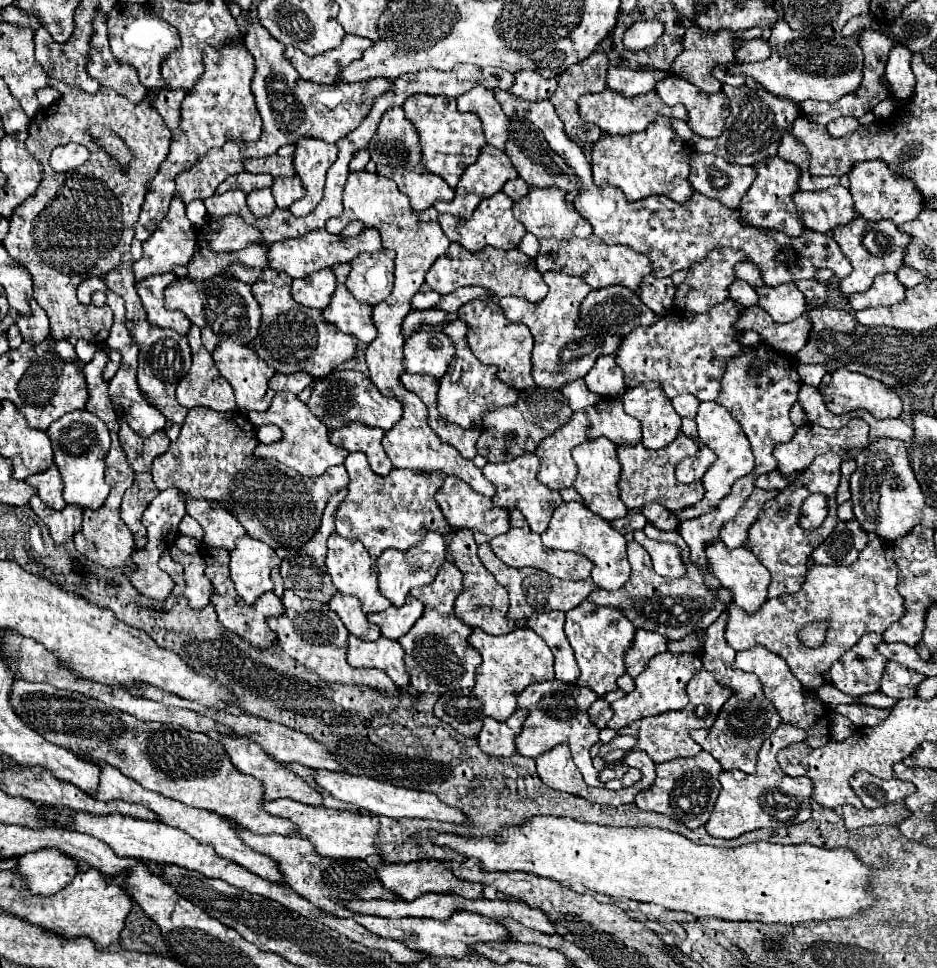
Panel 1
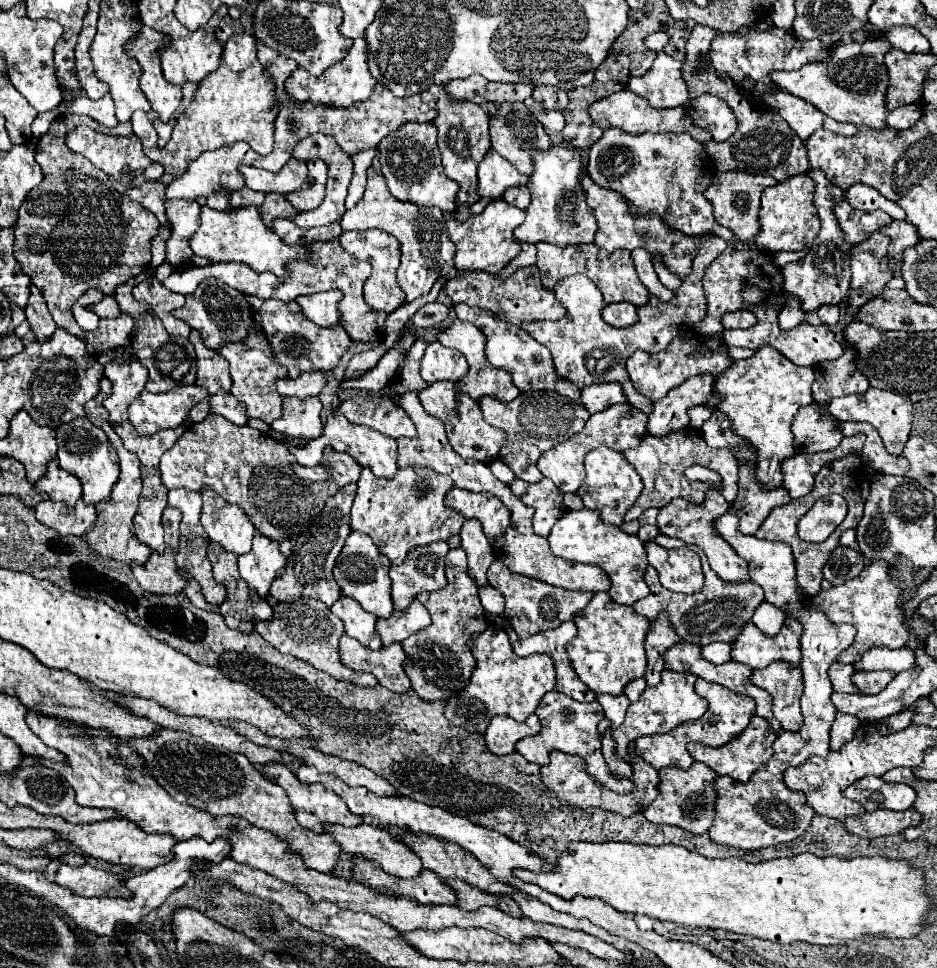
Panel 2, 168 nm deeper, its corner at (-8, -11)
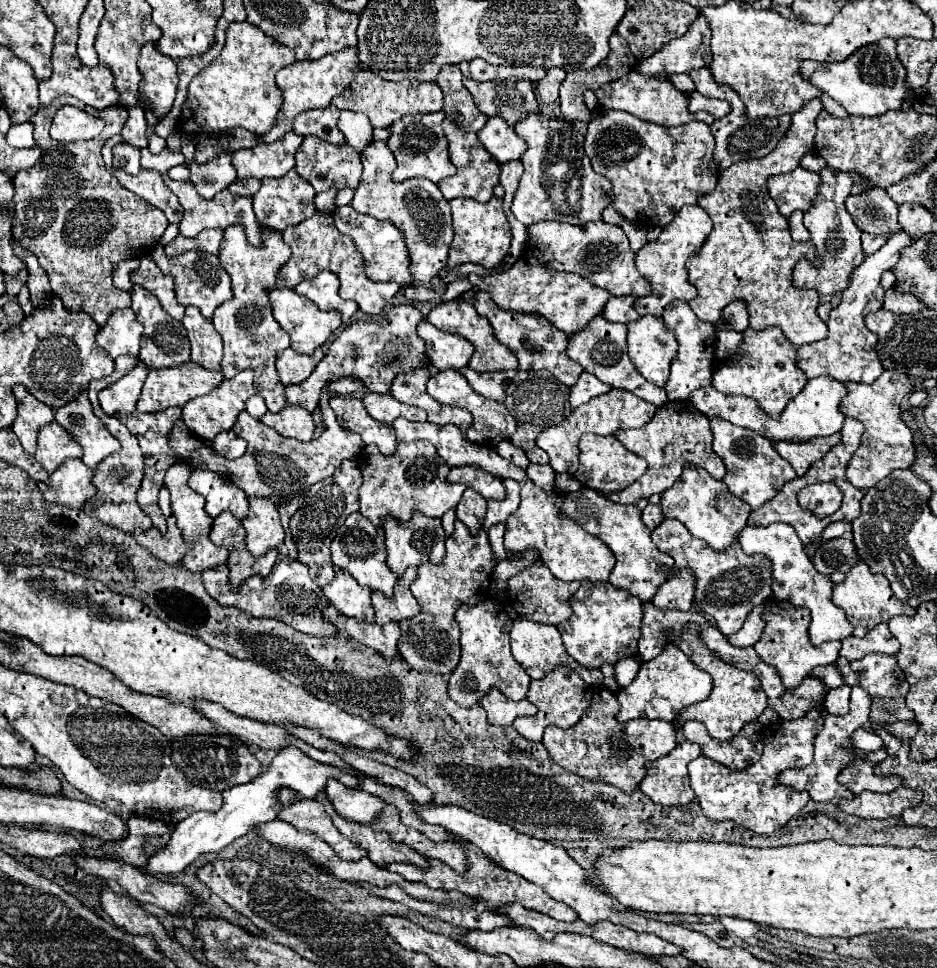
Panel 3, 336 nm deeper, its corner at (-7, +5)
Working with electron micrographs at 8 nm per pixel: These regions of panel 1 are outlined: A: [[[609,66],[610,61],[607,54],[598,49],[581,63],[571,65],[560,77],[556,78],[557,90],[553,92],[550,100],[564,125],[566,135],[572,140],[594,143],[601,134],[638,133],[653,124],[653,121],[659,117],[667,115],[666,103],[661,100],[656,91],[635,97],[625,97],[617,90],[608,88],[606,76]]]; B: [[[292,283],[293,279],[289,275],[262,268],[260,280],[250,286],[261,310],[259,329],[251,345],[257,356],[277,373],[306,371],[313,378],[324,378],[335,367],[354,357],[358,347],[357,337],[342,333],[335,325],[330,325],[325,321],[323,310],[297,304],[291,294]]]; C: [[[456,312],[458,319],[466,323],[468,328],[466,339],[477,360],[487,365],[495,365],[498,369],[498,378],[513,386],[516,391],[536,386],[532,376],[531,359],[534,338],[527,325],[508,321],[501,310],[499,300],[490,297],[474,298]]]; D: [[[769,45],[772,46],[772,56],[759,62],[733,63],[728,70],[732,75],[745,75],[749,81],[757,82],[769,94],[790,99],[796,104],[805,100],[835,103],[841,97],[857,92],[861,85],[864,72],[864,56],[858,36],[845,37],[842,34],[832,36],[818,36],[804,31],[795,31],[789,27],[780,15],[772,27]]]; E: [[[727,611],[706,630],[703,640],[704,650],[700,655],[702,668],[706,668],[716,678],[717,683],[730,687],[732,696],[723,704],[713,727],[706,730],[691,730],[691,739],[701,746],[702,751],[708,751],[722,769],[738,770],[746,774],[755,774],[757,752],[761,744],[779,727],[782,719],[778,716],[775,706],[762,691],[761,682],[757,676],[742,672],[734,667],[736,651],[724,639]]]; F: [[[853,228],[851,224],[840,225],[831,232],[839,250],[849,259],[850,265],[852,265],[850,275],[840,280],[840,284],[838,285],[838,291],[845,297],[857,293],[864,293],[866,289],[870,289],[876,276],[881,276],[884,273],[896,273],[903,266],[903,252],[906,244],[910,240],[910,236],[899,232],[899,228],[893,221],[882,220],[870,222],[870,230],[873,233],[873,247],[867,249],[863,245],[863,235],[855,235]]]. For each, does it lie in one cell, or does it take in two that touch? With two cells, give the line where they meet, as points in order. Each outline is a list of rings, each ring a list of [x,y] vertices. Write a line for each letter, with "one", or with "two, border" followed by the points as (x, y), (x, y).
A: two, border (607, 88), (587, 92), (576, 101), (578, 114), (584, 120), (594, 123), (601, 133)
B: one
C: one
D: one
E: one
F: one

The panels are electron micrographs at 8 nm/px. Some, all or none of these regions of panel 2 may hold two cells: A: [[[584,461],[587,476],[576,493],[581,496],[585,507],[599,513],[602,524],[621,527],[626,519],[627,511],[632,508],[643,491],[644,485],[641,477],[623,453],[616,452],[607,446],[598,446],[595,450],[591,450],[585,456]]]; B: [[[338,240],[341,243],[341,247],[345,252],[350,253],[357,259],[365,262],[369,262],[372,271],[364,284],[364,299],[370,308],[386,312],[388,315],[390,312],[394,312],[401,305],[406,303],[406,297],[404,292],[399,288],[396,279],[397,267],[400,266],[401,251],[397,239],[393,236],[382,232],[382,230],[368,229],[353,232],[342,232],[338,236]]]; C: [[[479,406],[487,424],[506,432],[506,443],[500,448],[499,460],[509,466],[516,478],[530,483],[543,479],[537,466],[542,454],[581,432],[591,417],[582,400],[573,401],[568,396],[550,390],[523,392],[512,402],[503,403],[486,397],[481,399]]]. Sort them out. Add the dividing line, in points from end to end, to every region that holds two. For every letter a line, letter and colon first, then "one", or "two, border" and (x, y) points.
A: one
B: one
C: one

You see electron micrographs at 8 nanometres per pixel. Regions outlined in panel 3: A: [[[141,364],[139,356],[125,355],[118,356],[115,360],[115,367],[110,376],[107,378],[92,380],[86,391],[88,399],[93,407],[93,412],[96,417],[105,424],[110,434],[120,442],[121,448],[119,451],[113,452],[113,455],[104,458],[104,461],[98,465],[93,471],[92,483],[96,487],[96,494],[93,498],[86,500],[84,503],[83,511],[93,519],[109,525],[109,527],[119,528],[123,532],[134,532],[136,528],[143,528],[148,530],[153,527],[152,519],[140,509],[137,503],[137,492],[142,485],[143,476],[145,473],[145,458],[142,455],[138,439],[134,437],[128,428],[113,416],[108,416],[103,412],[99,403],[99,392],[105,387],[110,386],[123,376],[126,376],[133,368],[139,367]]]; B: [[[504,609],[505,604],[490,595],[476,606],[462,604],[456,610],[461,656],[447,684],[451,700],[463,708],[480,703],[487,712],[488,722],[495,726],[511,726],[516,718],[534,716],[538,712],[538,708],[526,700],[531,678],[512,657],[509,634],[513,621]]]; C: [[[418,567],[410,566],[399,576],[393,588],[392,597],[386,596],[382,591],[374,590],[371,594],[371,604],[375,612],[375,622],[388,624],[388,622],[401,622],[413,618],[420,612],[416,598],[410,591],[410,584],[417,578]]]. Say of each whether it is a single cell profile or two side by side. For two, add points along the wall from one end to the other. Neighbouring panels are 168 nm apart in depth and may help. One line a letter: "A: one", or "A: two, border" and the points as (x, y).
A: one
B: two, border (525, 700), (523, 698), (512, 700), (493, 687), (478, 702)
C: one

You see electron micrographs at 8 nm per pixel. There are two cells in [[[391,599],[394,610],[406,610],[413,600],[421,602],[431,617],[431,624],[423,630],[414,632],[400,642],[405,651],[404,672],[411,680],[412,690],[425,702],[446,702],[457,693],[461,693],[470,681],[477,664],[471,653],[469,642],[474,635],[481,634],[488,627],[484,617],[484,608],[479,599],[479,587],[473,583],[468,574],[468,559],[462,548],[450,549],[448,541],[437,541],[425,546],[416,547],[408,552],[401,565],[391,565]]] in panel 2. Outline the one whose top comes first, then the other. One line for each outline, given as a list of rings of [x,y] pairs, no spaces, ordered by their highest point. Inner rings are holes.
[[[437,541],[425,546],[416,547],[408,552],[406,560],[401,565],[391,565],[389,579],[391,580],[391,599],[394,610],[406,610],[420,592],[436,592],[445,588],[445,555],[450,552],[448,541]]]
[[[461,547],[450,549],[444,561],[447,580],[445,588],[436,592],[420,592],[416,597],[430,614],[430,626],[400,642],[406,655],[403,668],[411,680],[412,690],[421,700],[430,703],[446,702],[466,687],[477,664],[469,642],[474,635],[481,634],[488,627],[479,599],[479,587],[468,574],[466,552]]]

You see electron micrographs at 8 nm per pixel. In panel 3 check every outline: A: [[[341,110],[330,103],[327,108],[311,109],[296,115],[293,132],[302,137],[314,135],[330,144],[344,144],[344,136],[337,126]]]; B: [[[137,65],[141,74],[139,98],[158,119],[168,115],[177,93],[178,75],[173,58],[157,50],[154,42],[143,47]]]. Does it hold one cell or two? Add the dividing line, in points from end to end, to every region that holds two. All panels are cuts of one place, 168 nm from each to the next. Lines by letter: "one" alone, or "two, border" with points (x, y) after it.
A: one
B: one

